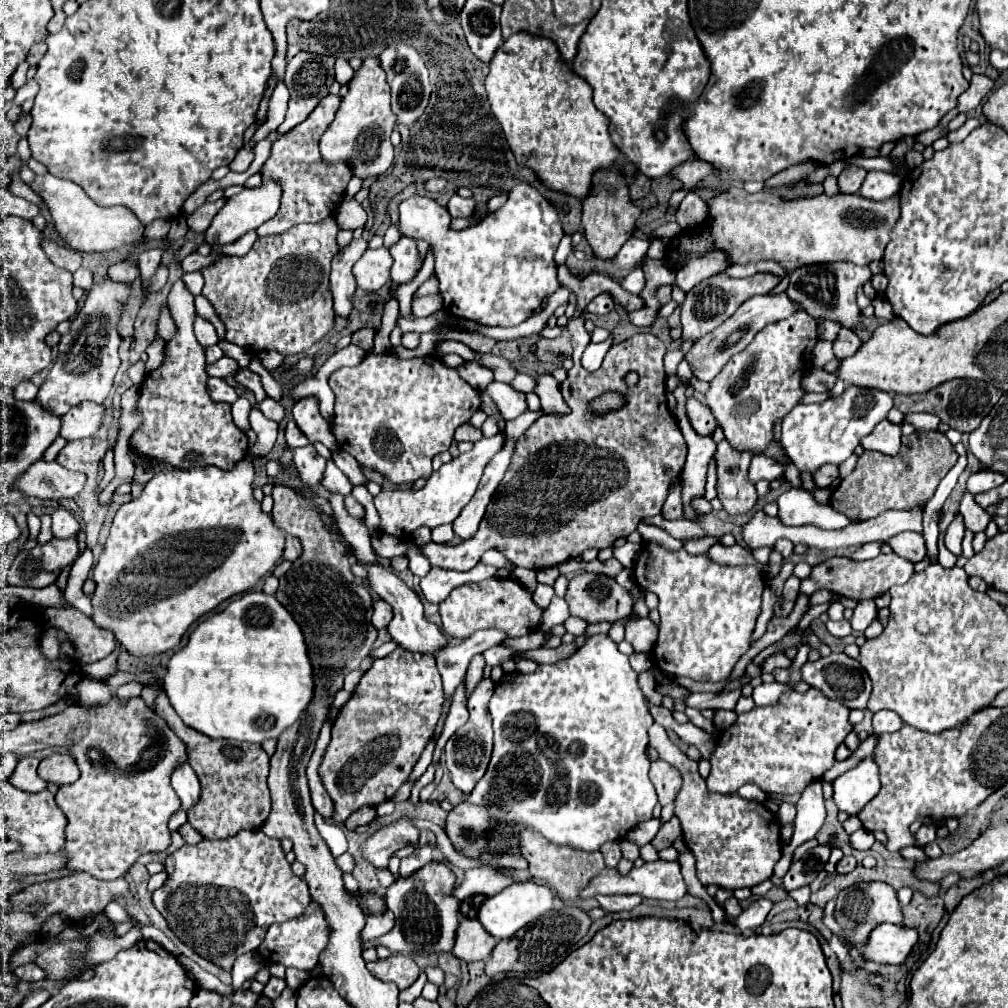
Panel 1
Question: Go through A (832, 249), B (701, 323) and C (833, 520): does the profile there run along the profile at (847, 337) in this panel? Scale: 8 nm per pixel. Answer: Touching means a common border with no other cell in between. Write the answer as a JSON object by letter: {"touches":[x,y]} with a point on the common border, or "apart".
{"A":"apart","B":"apart","C":"apart"}

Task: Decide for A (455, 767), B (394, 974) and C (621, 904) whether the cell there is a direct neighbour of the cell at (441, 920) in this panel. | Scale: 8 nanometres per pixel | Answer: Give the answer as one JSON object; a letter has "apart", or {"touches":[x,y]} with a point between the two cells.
{"A":"apart","B":{"touches":[402,954]},"C":"apart"}

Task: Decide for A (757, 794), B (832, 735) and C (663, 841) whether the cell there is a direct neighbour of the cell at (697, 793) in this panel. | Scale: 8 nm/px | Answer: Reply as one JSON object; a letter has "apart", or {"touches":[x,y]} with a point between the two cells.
{"A":{"touches":[749,799]},"B":{"touches":[715,792]},"C":{"touches":[680,824]}}

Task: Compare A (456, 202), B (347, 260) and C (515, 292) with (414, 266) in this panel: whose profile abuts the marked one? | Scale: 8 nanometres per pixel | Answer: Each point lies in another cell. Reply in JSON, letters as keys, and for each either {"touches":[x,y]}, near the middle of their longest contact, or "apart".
{"A":"apart","B":"apart","C":{"touches":[409,237]}}

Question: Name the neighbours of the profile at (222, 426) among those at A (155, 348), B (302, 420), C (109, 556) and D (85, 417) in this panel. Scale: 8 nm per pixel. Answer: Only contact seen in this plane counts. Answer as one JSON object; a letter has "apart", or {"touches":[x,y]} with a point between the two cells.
{"A":{"touches":[162,358]},"B":"apart","C":{"touches":[210,466]},"D":"apart"}

